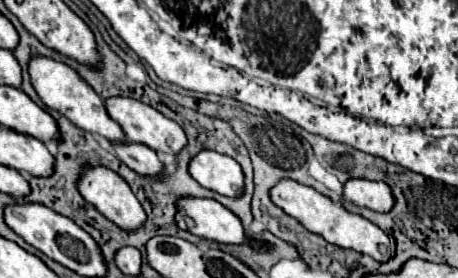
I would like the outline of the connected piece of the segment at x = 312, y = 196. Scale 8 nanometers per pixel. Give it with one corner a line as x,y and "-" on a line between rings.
282,180
272,188
270,196
272,196
272,202
276,206
280,206
288,216
296,218
306,230
322,236
330,244
336,244
340,248
356,250
360,254
372,256
378,262
390,260
392,252
396,250
396,242
392,240
392,236
382,232
376,224
372,224
370,220
366,220
366,218
362,218
358,214
350,214
340,204
334,204
328,196
322,196
320,192
316,192
310,186
298,184
294,180

